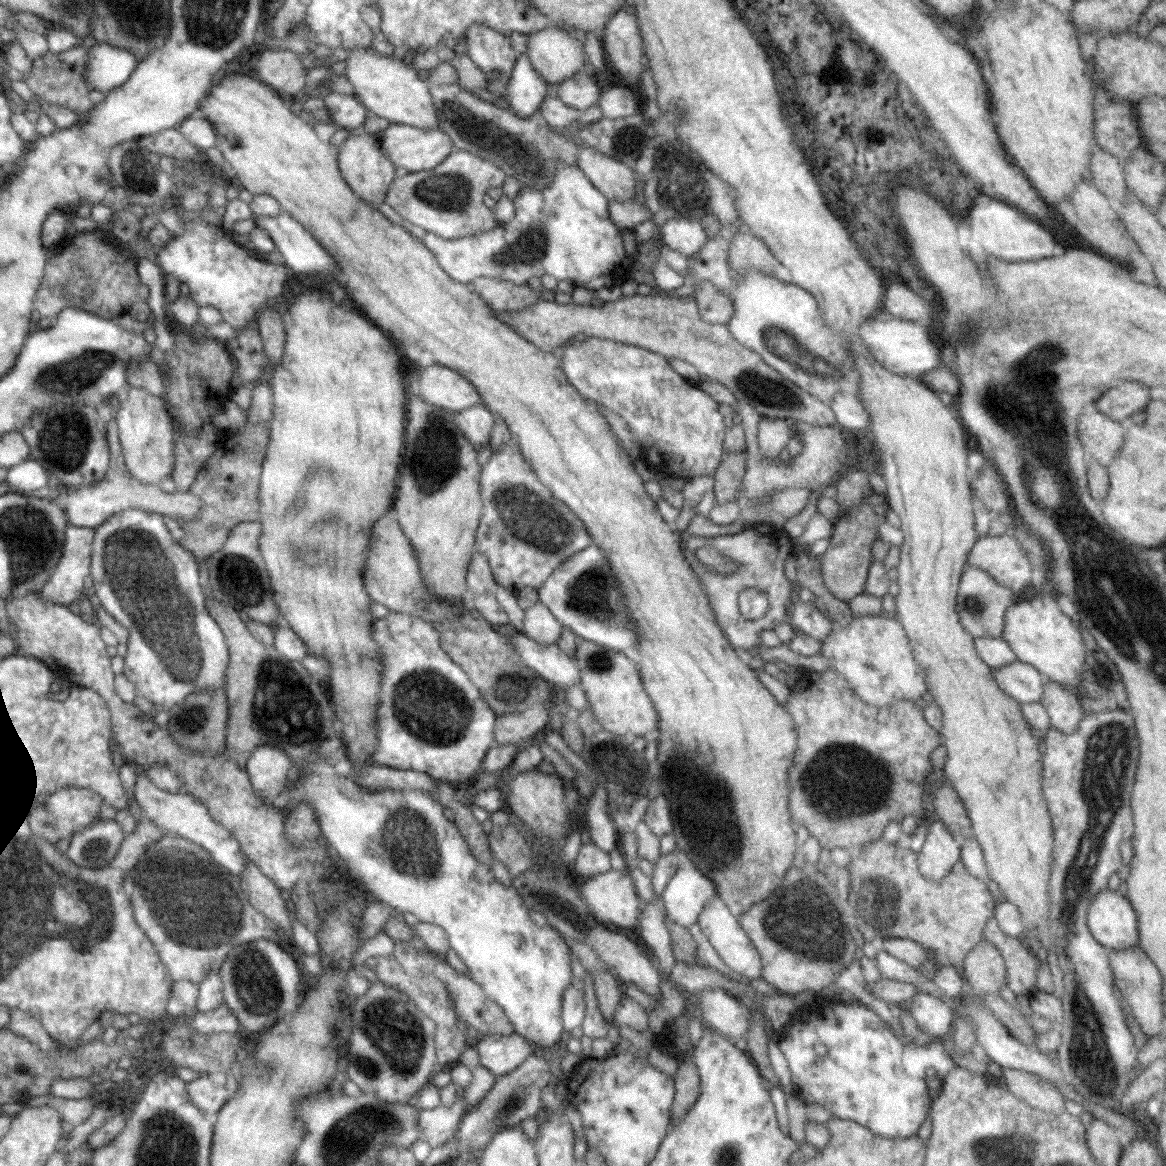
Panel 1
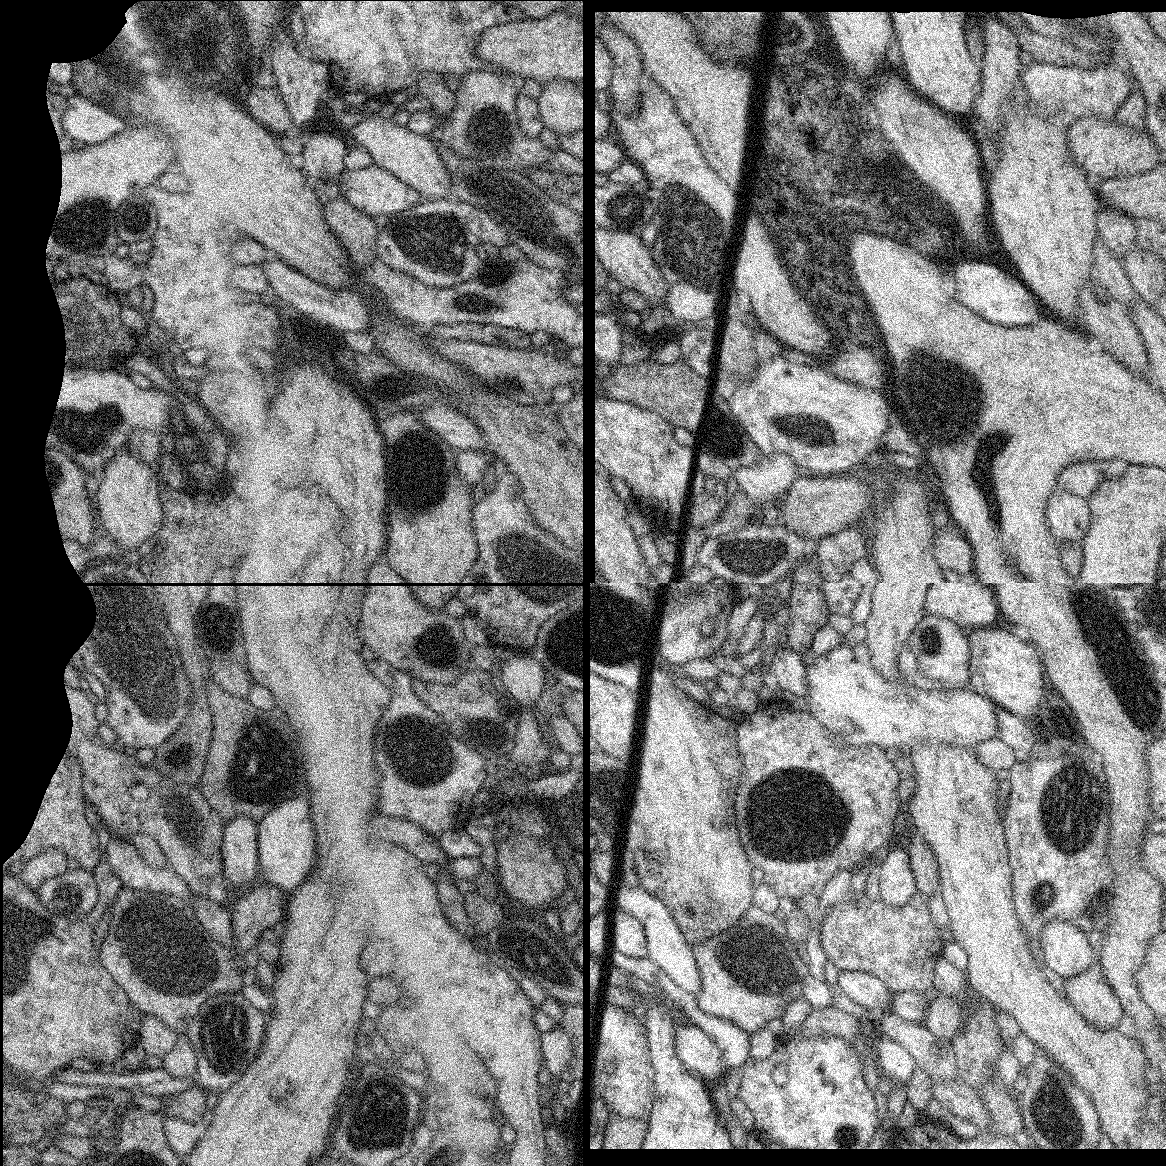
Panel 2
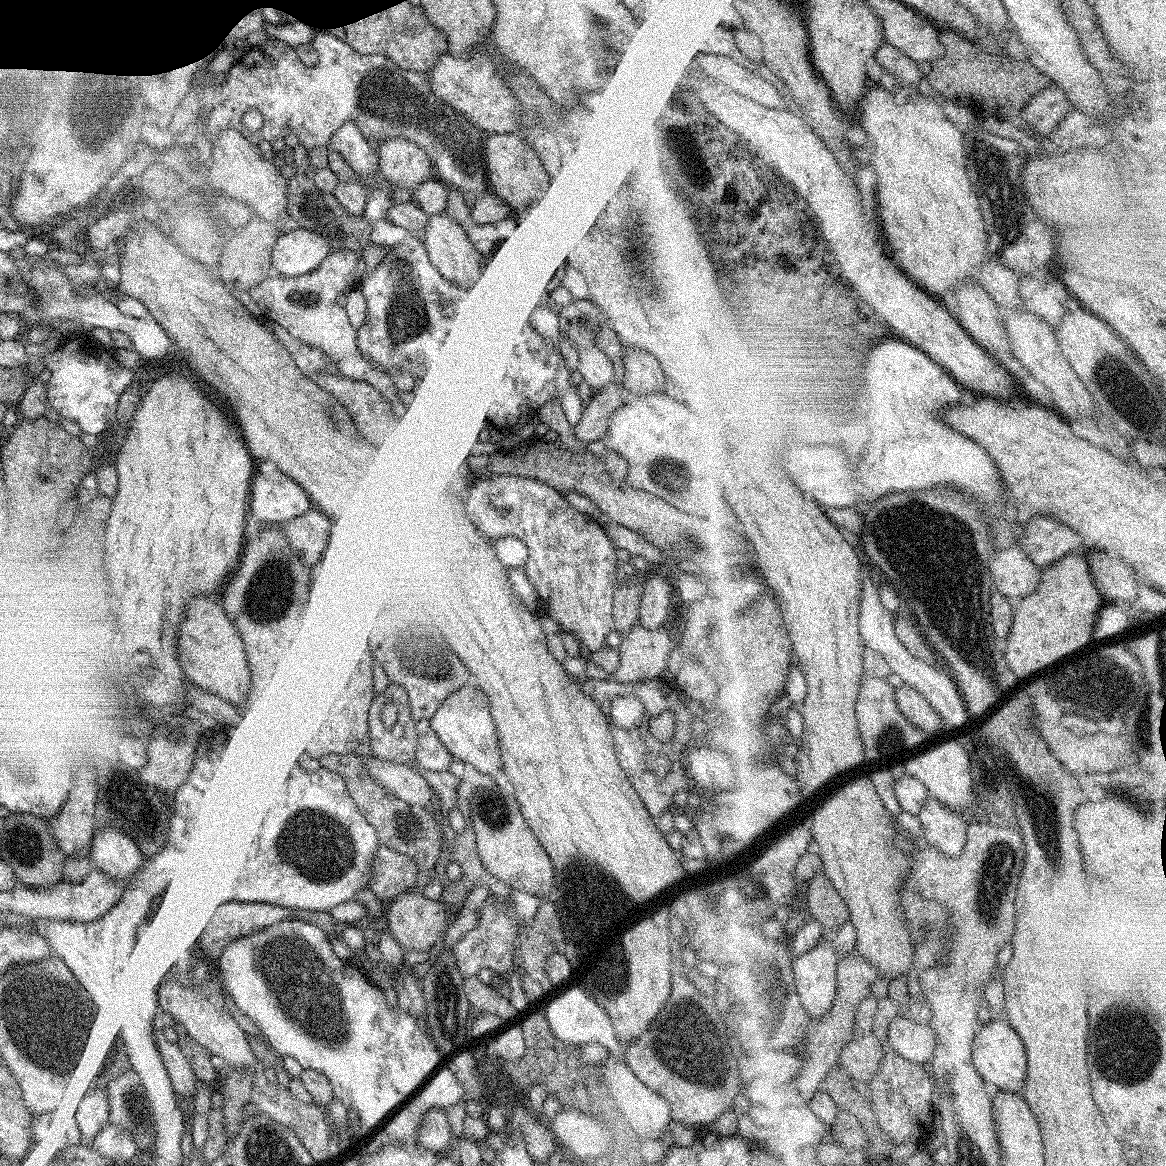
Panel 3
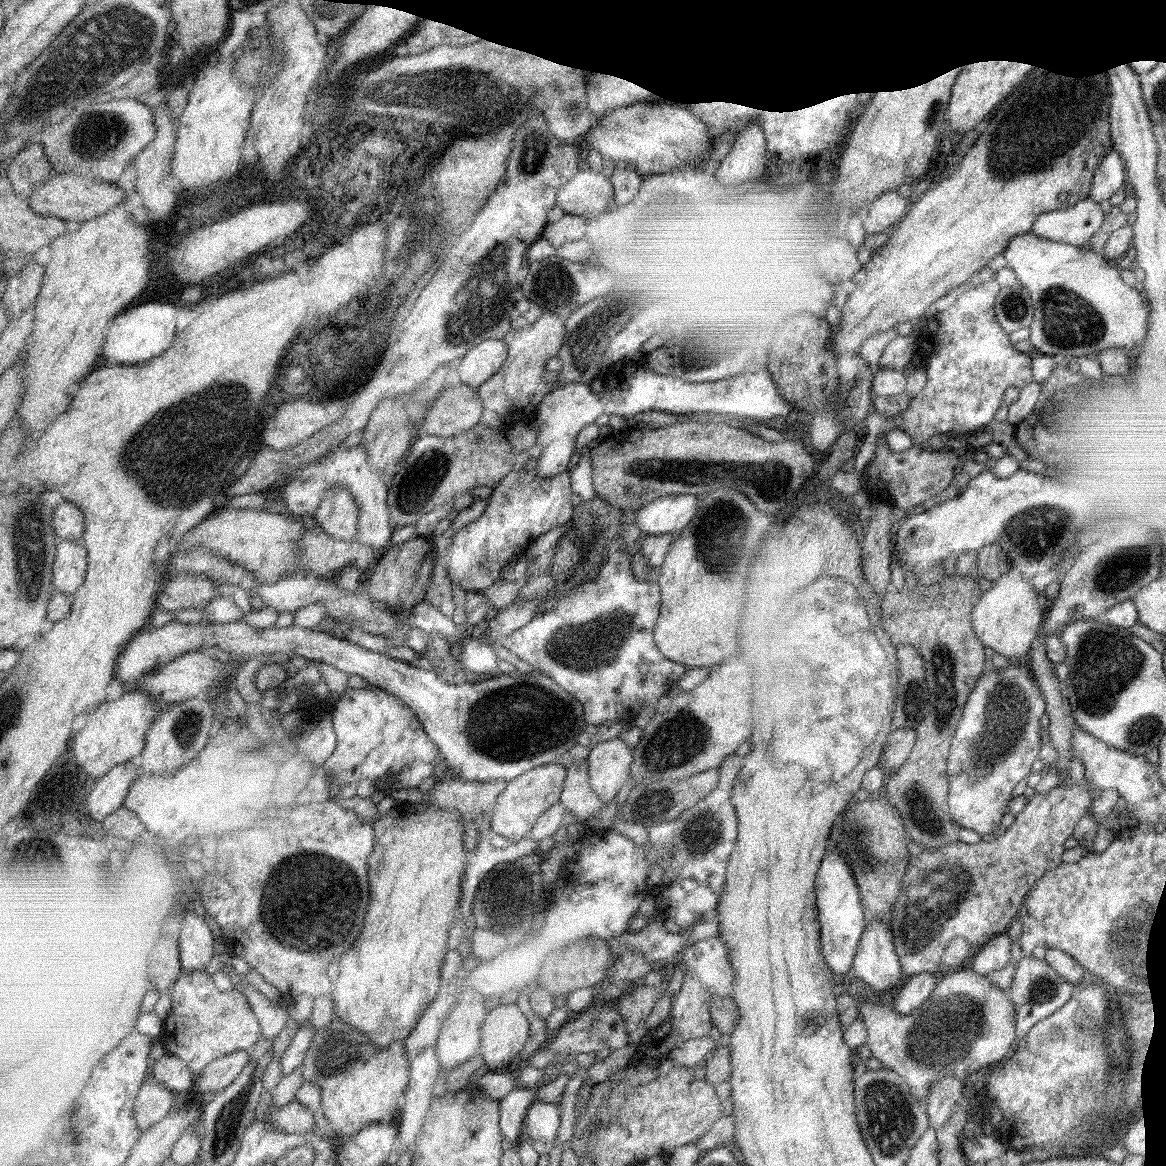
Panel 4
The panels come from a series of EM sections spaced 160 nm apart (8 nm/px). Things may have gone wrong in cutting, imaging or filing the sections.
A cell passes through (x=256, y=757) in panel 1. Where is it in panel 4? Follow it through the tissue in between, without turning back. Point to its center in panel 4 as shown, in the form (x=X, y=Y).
(x=875, y=964)

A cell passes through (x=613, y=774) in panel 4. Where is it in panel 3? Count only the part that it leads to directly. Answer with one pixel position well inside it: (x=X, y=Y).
(x=431, y=753)

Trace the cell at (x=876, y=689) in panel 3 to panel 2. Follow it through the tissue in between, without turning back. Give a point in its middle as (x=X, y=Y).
(x=943, y=650)

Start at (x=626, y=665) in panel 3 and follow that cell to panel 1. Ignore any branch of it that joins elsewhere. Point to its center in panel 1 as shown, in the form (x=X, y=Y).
(x=820, y=466)

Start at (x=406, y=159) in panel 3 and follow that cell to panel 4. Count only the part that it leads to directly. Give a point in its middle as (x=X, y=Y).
(x=587, y=195)

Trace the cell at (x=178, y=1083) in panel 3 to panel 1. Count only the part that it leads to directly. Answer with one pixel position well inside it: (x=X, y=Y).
(x=265, y=895)

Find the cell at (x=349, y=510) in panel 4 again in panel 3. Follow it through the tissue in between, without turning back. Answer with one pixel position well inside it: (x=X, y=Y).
(x=658, y=602)

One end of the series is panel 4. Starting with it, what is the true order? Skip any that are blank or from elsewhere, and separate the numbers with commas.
4, 2, 1, 3

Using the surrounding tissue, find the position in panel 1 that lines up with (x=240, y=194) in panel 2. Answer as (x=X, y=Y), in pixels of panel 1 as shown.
(x=253, y=158)

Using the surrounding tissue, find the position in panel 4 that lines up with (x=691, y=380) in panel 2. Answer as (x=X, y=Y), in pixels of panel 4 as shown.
(x=469, y=439)

